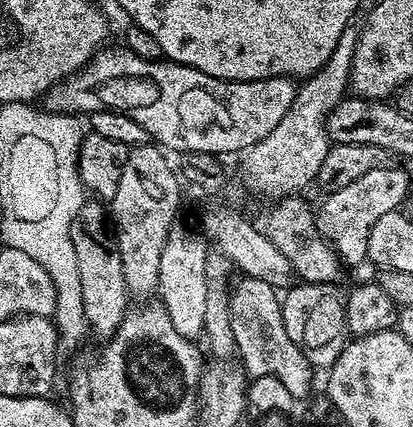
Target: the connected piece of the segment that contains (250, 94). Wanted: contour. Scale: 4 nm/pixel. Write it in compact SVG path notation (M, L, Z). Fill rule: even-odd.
M107 46L96 52L95 57L86 66L66 80L62 80L60 84L52 86L47 95L42 97L41 104L48 112L68 114L120 112L140 124L147 131L148 137L160 148L170 150L172 153L175 151L183 152L182 154L192 152L242 154L257 142L261 142L261 138L265 138L265 134L270 134L276 128L277 122L285 118L289 106L293 106L296 91L296 81L290 76L270 76L264 80L222 80L196 68L174 64L168 59L146 60L130 52L126 46L119 48Z

